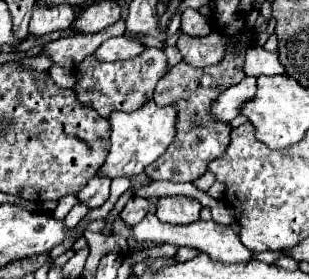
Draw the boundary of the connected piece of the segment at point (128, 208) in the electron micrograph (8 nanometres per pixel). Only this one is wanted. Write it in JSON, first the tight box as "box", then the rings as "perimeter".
{"box":[121,197,147,227],"perimeter":[[[131,197],[121,211],[121,219],[125,221],[127,227],[137,225],[145,215],[147,215],[147,199],[143,197]]]}

